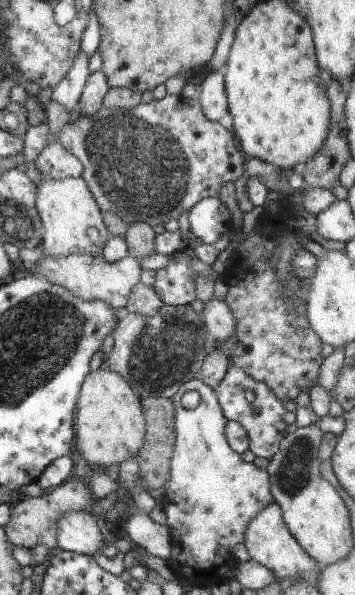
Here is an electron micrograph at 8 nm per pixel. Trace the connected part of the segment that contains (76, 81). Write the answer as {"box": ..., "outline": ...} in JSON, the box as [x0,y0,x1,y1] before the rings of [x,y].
{"box":[52,50,92,114],"outline":[[[80,50],[71,64],[71,70],[63,76],[59,86],[52,90],[52,99],[72,114],[79,111],[79,100],[81,100],[86,80],[92,73],[89,70],[89,60],[89,56]]]}

